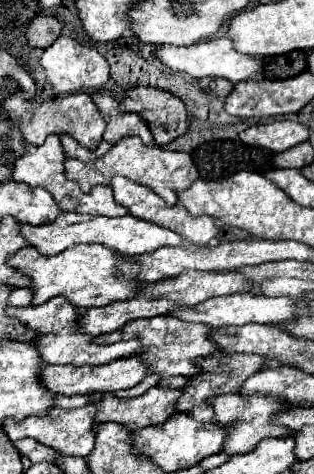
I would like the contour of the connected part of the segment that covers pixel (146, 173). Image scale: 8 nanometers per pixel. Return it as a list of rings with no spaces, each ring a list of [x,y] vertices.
[[[125,137],[119,143],[115,143],[111,147],[111,151],[97,159],[95,163],[83,163],[77,161],[73,157],[67,157],[65,161],[65,175],[67,179],[73,179],[77,183],[81,183],[83,191],[89,191],[95,185],[109,185],[111,179],[115,175],[123,175],[139,185],[145,185],[149,189],[153,189],[157,195],[161,195],[169,205],[177,203],[177,193],[191,187],[191,183],[199,177],[191,155],[187,153],[179,153],[179,151],[169,151],[163,149],[159,145],[143,145],[143,141],[139,137]]]

